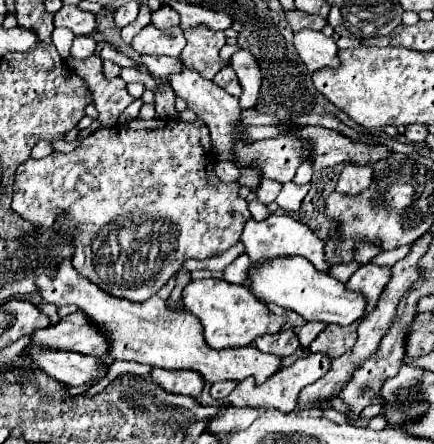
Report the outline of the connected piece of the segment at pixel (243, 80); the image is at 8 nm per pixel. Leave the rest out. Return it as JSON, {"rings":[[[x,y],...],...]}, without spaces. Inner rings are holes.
{"rings":[[[240,49],[230,57],[230,67],[236,71],[240,85],[244,89],[240,97],[240,107],[242,109],[254,107],[260,91],[260,81],[262,81],[262,73],[260,73],[260,67],[256,65],[256,59],[252,57],[252,53]]]}

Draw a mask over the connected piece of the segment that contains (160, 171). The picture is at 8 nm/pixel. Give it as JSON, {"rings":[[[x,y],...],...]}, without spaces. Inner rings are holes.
{"rings":[[[134,119],[130,123],[118,125],[118,127],[106,127],[106,129],[96,129],[88,139],[84,139],[72,153],[52,153],[50,157],[44,159],[26,159],[22,165],[16,169],[16,179],[14,179],[14,199],[12,199],[12,209],[26,221],[30,221],[34,227],[42,229],[58,229],[58,233],[66,235],[72,239],[74,245],[74,267],[88,277],[92,283],[96,283],[100,289],[108,291],[114,297],[122,297],[128,301],[144,301],[152,297],[166,281],[180,269],[180,265],[186,259],[210,259],[214,255],[220,255],[222,251],[230,249],[232,245],[238,243],[240,229],[244,227],[244,221],[248,221],[250,211],[246,199],[238,195],[240,185],[238,183],[222,183],[216,173],[214,173],[214,157],[212,157],[212,143],[208,137],[208,127],[196,119],[194,123],[184,123],[176,119]]]}

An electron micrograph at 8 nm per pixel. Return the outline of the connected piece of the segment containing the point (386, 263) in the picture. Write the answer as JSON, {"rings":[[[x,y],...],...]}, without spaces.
{"rings":[[[404,245],[400,249],[392,249],[392,251],[382,251],[378,253],[374,259],[370,259],[370,263],[378,265],[378,267],[392,267],[396,261],[400,261],[406,253],[410,251],[410,245]]]}

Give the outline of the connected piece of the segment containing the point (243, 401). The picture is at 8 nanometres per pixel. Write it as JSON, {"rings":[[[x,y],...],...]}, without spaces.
{"rings":[[[310,353],[308,357],[298,359],[294,365],[276,371],[272,377],[268,377],[262,385],[254,383],[254,377],[248,377],[244,381],[240,381],[236,385],[236,389],[226,397],[228,403],[232,405],[272,405],[276,409],[284,409],[284,413],[290,413],[296,409],[296,397],[300,393],[302,387],[310,385],[312,381],[318,381],[320,377],[326,375],[326,371],[330,369],[330,359],[328,355],[322,353]]]}

